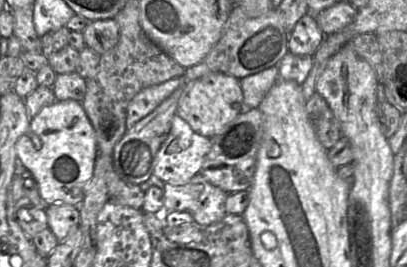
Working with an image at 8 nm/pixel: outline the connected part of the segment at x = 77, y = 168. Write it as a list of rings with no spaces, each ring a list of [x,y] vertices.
[[[67,99],[55,100],[44,106],[17,140],[16,154],[37,183],[44,204],[79,206],[85,197],[98,154],[95,131],[82,103]]]

